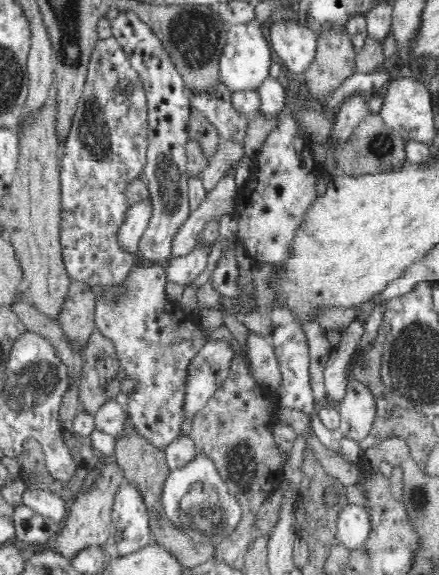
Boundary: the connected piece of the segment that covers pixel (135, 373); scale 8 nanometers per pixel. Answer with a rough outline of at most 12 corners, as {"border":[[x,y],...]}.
{"border":[[162,264],[99,300],[94,324],[135,380],[129,429],[181,435],[189,364],[211,334],[167,296]]}

